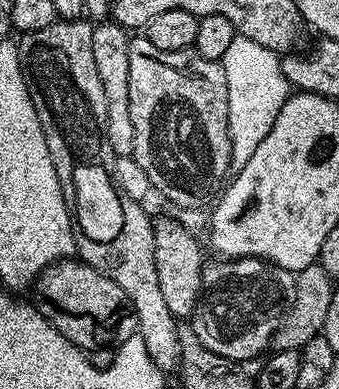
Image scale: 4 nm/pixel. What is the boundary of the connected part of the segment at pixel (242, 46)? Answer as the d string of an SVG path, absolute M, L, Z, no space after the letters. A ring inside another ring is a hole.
M238 37L231 40L227 52L221 58L221 67L227 76L227 108L229 109L229 139L231 140L231 166L240 172L255 156L255 148L263 144L263 136L271 132L279 108L289 99L291 87L287 76L283 76L278 51L263 48L255 40Z

